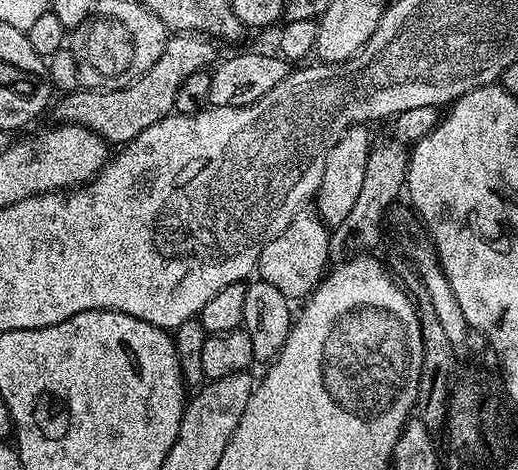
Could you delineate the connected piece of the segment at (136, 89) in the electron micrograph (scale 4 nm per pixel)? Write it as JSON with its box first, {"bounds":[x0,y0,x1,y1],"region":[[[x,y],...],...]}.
{"bounds":[58,34,215,145],"region":[[[171,34],[164,45],[164,53],[160,53],[160,61],[156,61],[148,73],[132,81],[132,85],[111,91],[77,89],[63,94],[58,103],[59,120],[62,123],[79,123],[110,145],[131,143],[140,133],[144,133],[144,129],[148,129],[148,125],[156,125],[156,121],[174,111],[180,85],[184,85],[192,73],[205,71],[215,62],[213,46],[215,44],[204,35]]]}

